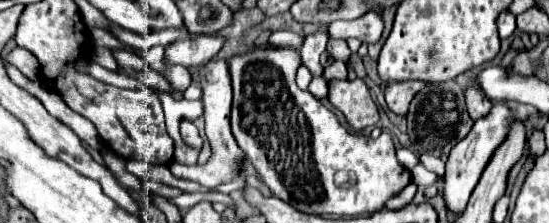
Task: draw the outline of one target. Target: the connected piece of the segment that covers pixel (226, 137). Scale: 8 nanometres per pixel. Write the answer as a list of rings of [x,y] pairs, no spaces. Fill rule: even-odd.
[[[211,59],[205,65],[191,69],[191,79],[201,87],[203,91],[203,105],[205,105],[205,133],[213,149],[213,157],[205,165],[179,165],[171,163],[171,173],[179,179],[189,179],[197,181],[205,187],[217,187],[221,183],[227,183],[237,177],[237,159],[243,155],[239,149],[231,125],[229,125],[229,115],[231,115],[231,99],[233,99],[233,87],[231,87],[231,73],[229,73],[229,63],[225,59]]]

